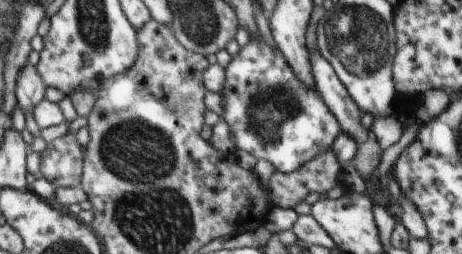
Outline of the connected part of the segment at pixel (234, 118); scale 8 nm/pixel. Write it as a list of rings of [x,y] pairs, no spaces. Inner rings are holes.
[[[260,35],[258,38],[250,38],[249,43],[241,48],[238,57],[232,58],[224,69],[224,119],[230,127],[232,140],[235,141],[237,149],[252,153],[257,160],[270,161],[279,172],[290,173],[314,156],[325,152],[342,132],[341,125],[323,102],[321,95],[309,90],[295,77],[286,58],[280,51],[272,51]]]

